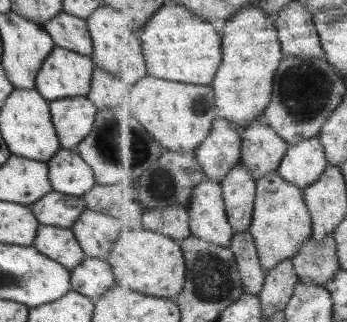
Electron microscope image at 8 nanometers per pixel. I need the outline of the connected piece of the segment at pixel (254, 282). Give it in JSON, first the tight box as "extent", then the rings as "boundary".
{"extent":[230,230,266,295],"boundary":[[[250,230],[235,232],[230,247],[237,257],[239,271],[242,271],[245,291],[253,295],[260,295],[266,282],[266,271],[261,265],[253,234]]]}

